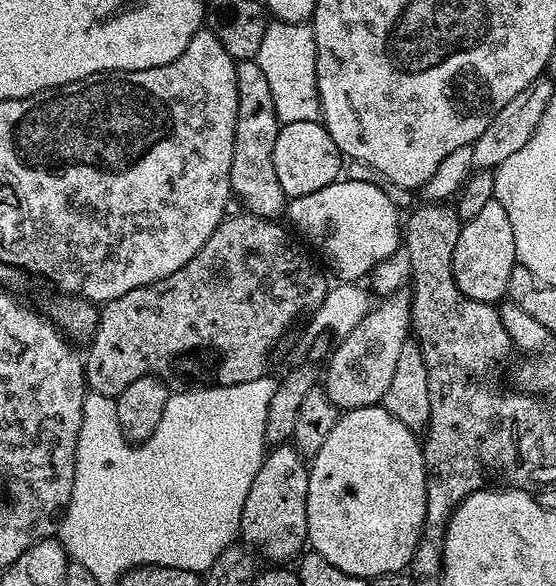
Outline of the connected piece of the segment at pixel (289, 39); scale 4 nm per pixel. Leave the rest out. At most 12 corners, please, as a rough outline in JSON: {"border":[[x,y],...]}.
{"border":[[270,22],[256,61],[278,124],[320,120],[308,22]]}

